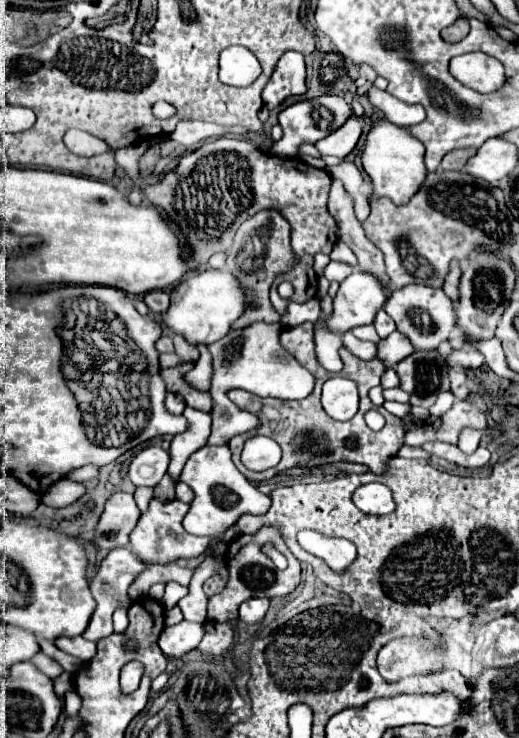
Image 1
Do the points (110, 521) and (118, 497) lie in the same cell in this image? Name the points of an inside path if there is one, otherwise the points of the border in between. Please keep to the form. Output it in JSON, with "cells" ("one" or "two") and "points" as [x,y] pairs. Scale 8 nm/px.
{"cells":"one","points":[[121,512]]}

